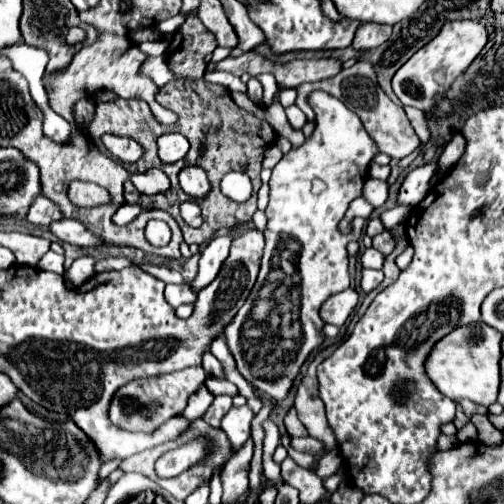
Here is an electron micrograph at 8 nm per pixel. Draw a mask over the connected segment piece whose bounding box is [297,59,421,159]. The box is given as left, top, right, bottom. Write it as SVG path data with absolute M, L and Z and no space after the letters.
M359 59L355 65L347 67L347 69L341 69L335 77L331 79L323 79L323 81L313 81L313 83L303 83L297 87L297 107L301 107L301 111L305 111L307 119L313 121L311 117L311 107L309 107L309 95L313 91L325 91L337 99L341 99L351 111L355 111L359 115L359 119L363 121L365 129L369 131L369 135L373 137L373 141L377 143L379 151L391 155L393 159L401 159L405 155L409 155L413 149L417 149L421 145L419 137L415 135L403 107L395 105L385 93L383 89L379 87L377 83L377 75L375 75L375 69L369 61L363 61Z

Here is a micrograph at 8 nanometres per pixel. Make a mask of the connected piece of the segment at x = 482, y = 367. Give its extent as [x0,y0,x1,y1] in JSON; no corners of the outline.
[425,321,501,407]

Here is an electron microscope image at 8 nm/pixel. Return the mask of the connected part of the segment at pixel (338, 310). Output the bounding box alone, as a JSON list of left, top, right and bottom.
[319,289,359,327]

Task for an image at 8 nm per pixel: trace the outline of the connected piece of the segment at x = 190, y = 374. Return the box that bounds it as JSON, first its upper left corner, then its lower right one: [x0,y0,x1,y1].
[107,367,207,433]

